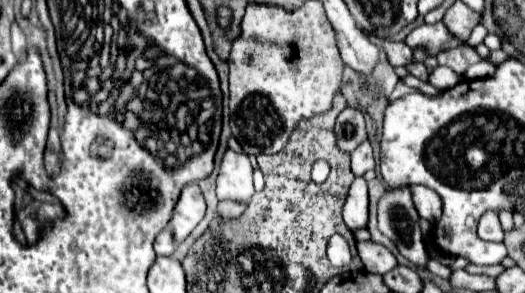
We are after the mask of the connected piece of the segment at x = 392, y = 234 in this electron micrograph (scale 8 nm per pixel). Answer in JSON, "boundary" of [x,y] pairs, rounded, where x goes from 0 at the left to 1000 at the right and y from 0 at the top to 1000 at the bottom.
{"boundary":[[[777,635],[735,648],[720,683],[720,785],[743,812],[758,860],[792,915],[811,915],[815,853],[796,765],[800,737]]]}

